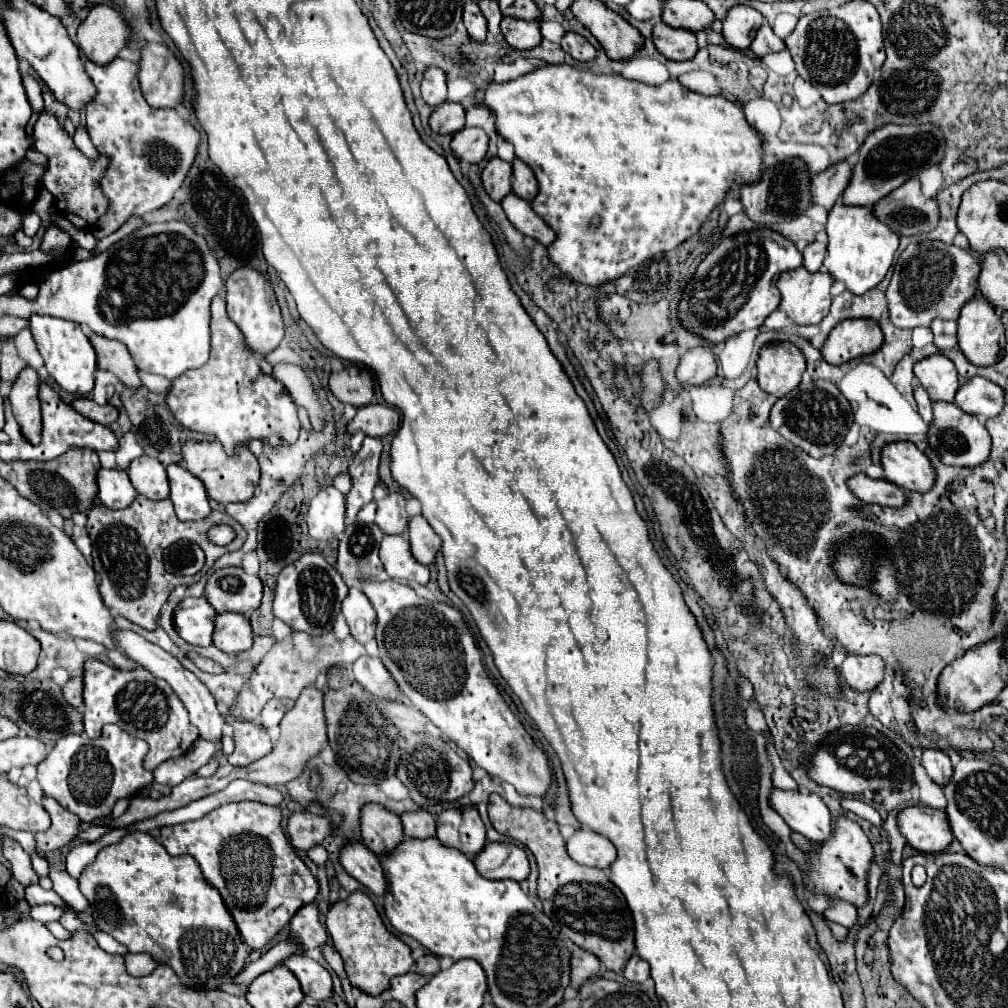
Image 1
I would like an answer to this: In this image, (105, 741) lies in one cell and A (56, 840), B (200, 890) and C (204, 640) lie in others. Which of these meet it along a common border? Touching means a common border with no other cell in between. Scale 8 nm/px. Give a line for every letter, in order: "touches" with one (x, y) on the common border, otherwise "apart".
A: touches (64, 808)
B: apart
C: apart

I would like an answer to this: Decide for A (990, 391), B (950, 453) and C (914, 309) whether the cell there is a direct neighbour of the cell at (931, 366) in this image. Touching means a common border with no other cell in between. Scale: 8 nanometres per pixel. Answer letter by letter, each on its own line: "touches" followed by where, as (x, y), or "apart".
A: touches (956, 392)
B: touches (943, 401)
C: apart

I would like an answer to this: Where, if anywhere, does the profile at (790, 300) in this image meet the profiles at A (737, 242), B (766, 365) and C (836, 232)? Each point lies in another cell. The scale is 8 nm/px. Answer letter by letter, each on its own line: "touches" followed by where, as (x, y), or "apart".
A: touches (777, 281)
B: apart
C: touches (830, 273)

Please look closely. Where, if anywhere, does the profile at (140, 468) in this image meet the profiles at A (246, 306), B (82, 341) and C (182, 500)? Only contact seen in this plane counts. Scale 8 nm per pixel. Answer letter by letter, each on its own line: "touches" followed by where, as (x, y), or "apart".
A: apart
B: apart
C: touches (167, 480)

